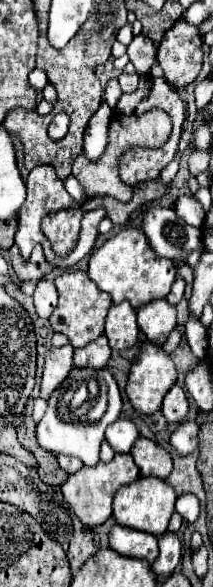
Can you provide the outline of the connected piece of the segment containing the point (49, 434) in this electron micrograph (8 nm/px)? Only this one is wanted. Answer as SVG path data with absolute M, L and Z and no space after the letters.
M84 369L82 371L82 375L86 375L86 377L94 377L94 373L96 373L96 379L102 379L104 383L106 383L106 387L108 387L108 409L106 409L106 413L104 413L104 417L98 421L98 423L66 423L66 421L62 421L60 417L58 417L58 411L56 411L56 405L58 405L58 391L60 389L64 389L66 385L60 385L52 395L50 395L50 399L48 399L48 409L46 409L46 413L44 413L44 417L38 421L38 425L36 425L36 441L38 441L38 445L42 447L42 449L46 449L46 451L52 451L52 453L64 453L64 455L72 455L72 457L78 457L84 465L96 465L98 463L98 451L100 451L100 443L102 443L102 439L104 439L104 429L110 425L110 423L114 423L116 419L118 419L118 415L120 415L120 409L122 409L122 397L120 397L120 391L118 391L118 385L116 385L116 381L114 381L114 377L110 375L110 371L108 369Z

